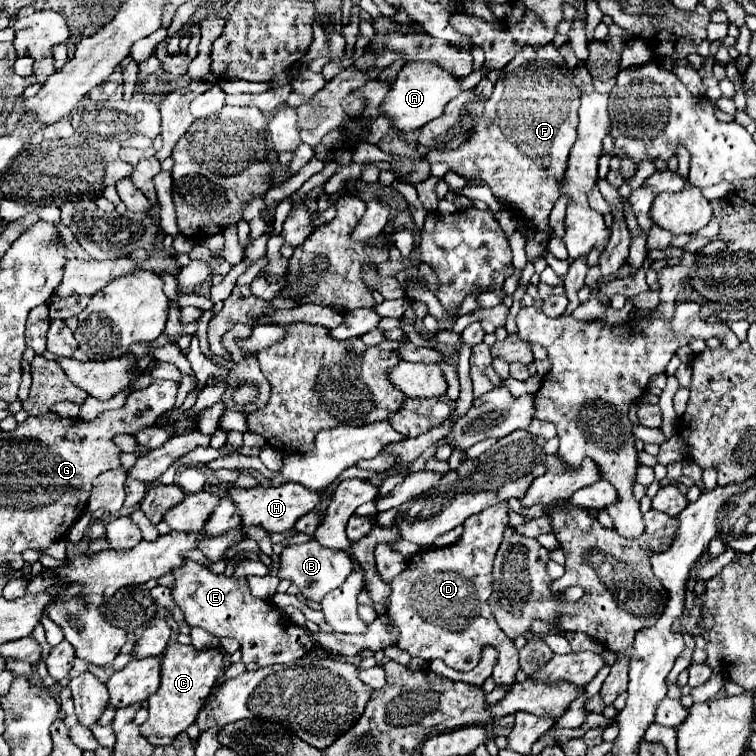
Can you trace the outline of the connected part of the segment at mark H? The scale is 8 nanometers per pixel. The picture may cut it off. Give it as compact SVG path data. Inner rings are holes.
M282 484L278 488L230 488L226 494L238 504L238 512L244 526L258 524L268 532L288 532L294 528L296 520L306 512L314 510L320 502L320 492L302 488L302 484Z

